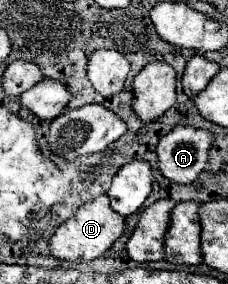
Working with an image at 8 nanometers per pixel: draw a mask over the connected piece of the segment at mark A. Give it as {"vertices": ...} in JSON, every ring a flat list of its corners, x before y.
{"vertices":[[176,126,158,142,158,166,162,174,178,184,192,184,206,166,208,150,212,148,212,132,194,126]]}

